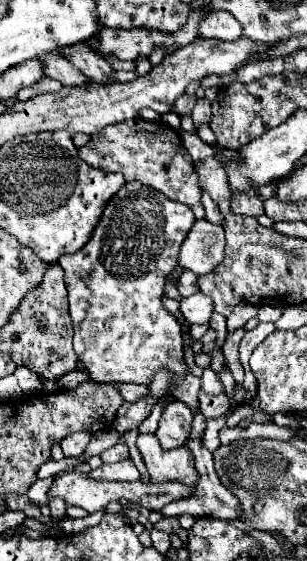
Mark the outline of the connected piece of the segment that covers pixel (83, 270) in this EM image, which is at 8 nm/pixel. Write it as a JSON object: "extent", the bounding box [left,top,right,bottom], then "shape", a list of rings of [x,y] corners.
{"extent":[58,181,194,385],"shape":[[[130,181],[108,201],[90,241],[74,255],[62,255],[58,259],[70,297],[74,351],[86,365],[90,379],[98,383],[128,381],[146,385],[158,369],[170,369],[176,381],[188,373],[182,353],[182,329],[176,317],[164,309],[162,295],[168,277],[178,267],[180,245],[194,221],[194,213],[184,203],[172,201],[148,185]]]}

